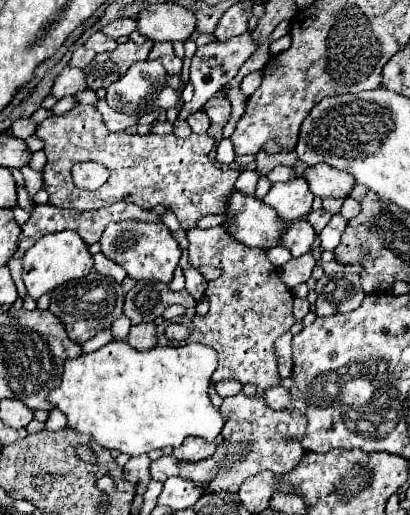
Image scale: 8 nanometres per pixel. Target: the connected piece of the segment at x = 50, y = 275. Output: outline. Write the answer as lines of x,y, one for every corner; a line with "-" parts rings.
61,231
41,237
23,255
21,261
23,261
23,283
33,299
39,299
43,293
59,287
61,283
67,283
71,279
81,279
93,269
93,259
91,253
87,251
85,241
81,241
81,237
77,237
77,233
73,231

